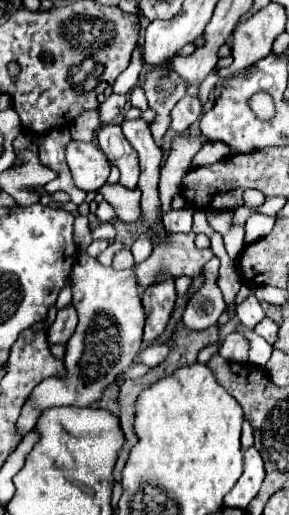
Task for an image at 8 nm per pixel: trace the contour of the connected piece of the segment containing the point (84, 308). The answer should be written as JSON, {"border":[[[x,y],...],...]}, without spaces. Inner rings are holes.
{"border":[[[81,255],[73,267],[71,291],[79,323],[73,339],[69,341],[63,361],[69,373],[61,379],[45,379],[31,391],[17,421],[17,427],[23,435],[35,427],[41,413],[49,407],[89,407],[93,401],[101,399],[103,391],[113,383],[119,373],[131,367],[135,355],[141,349],[145,315],[137,283],[133,281],[133,269],[115,271],[113,267],[103,267],[97,259],[89,255]]]}

